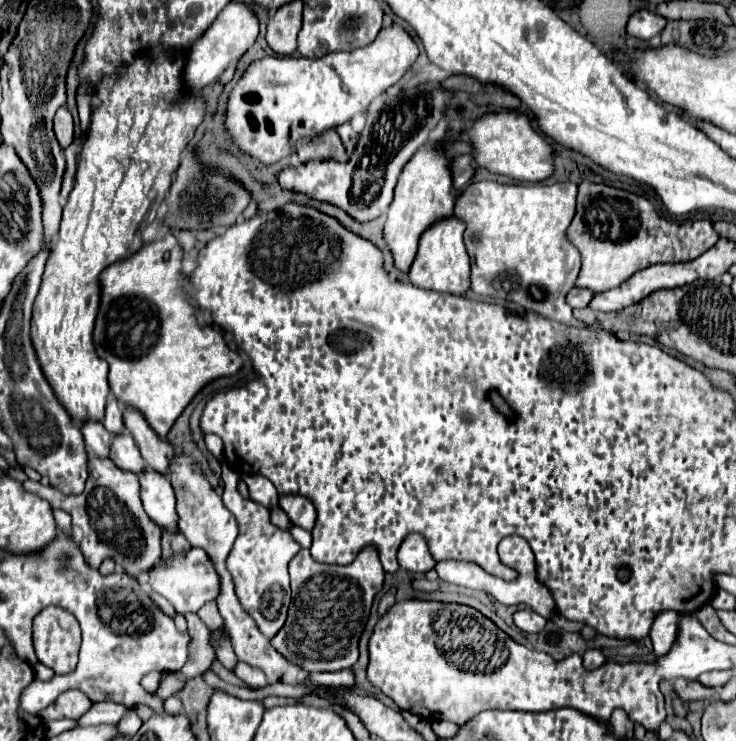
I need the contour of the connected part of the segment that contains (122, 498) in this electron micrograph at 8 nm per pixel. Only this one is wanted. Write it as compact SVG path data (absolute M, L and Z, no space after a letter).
M90 460L86 490L80 496L64 496L50 486L30 480L30 492L48 500L52 508L60 508L72 516L72 524L82 530L80 550L90 568L98 570L100 564L110 558L116 566L122 566L126 574L140 576L152 570L160 562L160 528L148 518L140 500L138 476L114 468L112 460Z

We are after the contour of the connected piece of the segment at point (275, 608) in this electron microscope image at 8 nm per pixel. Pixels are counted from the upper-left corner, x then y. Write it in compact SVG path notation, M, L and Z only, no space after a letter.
M226 461L221 464L221 479L224 483L222 502L234 514L238 522L238 536L234 546L226 558L226 568L232 574L236 596L242 608L254 618L260 632L268 638L274 638L278 630L286 622L288 606L290 606L290 578L288 578L288 562L300 550L298 542L290 536L288 530L274 526L268 518L268 508L244 500L238 491L240 476L230 468Z

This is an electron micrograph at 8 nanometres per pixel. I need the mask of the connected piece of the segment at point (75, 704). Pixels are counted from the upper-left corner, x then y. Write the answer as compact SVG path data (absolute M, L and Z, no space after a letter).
M66 690L40 716L42 716L42 720L62 720L62 718L78 720L90 706L92 706L92 700L86 694L82 694L78 690Z

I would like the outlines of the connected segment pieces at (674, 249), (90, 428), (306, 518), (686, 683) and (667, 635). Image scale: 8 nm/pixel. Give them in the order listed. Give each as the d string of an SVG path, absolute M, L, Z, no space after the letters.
M582 182L576 202L576 216L566 230L568 240L582 256L576 288L590 288L596 294L620 286L634 272L652 264L690 262L718 240L709 217L682 222L664 220L646 198L606 184Z
M86 424L86 428L82 428L82 434L84 434L86 450L90 452L90 456L96 456L96 458L110 456L112 434L102 424Z
M282 496L280 498L280 508L290 516L294 526L300 526L304 530L314 528L316 520L316 510L308 498L302 496Z
M678 678L678 680L674 680L674 690L676 690L678 698L686 700L686 702L690 702L690 700L710 700L714 696L714 690L702 686L698 680Z
M662 610L656 614L654 624L650 628L650 638L656 656L662 656L666 654L666 650L670 650L676 638L676 624L678 624L678 614L674 610Z

